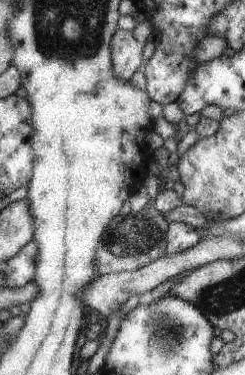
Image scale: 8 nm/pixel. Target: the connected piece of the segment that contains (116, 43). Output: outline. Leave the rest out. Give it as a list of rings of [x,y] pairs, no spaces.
[[[144,22],[132,29],[119,29],[111,39],[111,58],[113,73],[121,82],[129,82],[133,72],[141,64],[141,50],[148,39],[153,38],[149,22]]]

